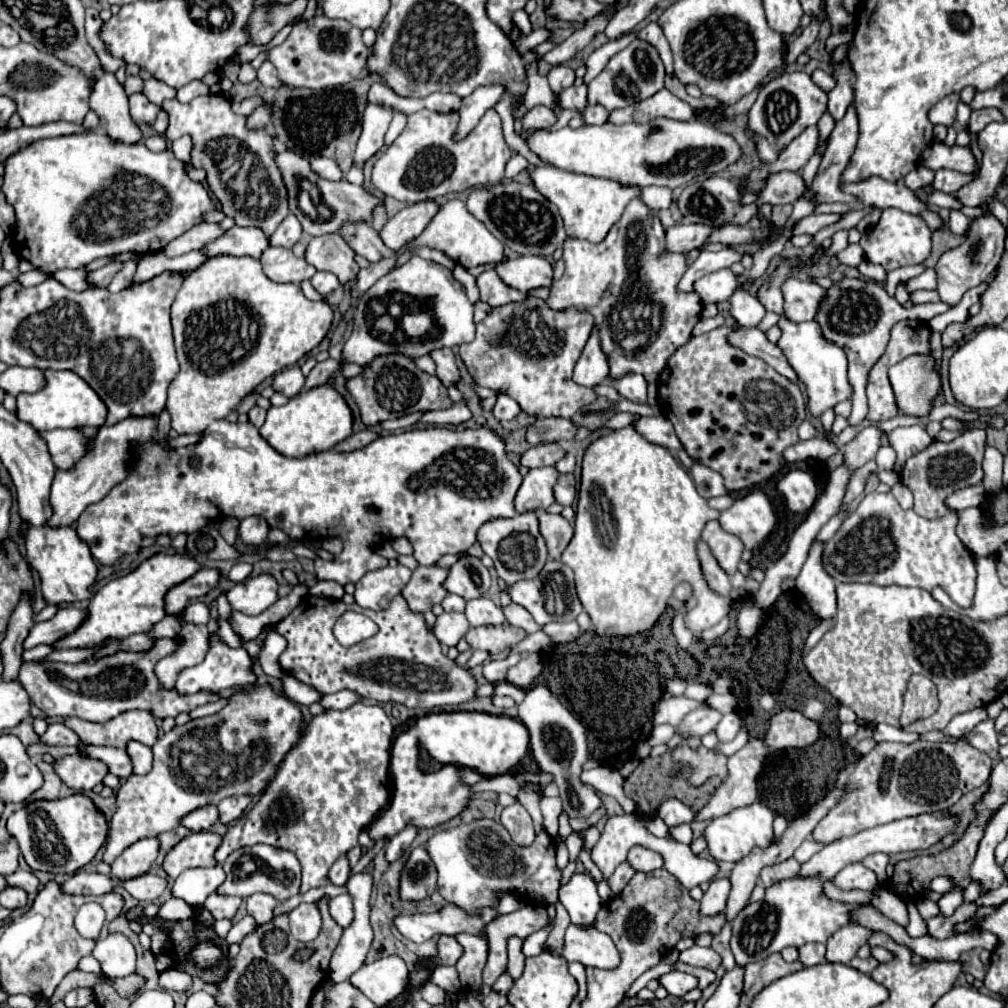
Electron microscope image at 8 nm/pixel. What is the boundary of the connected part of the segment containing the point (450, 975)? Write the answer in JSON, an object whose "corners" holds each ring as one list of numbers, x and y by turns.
{"corners":[[437,965,431,973,431,981,435,985,439,985,441,989,445,991,451,991,451,993,459,993,461,991,461,983,459,983,459,977,457,977,457,969,455,967,447,967,447,965]]}

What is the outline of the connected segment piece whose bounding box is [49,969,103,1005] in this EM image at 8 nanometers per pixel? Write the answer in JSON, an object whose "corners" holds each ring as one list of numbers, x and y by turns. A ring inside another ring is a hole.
{"corners":[[75,969,75,971,71,971,71,973,61,981,61,985,57,987,57,991,55,991,53,997,49,999,49,1005,55,1003,55,1001,59,1001,59,999,63,999,71,989,77,989,77,987,93,987,93,985,95,985,97,981,101,981,101,979,103,979,103,975,85,973,85,971]]}

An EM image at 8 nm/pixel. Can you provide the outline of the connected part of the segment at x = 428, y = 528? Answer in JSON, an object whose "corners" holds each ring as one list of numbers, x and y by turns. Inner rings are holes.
{"corners":[[219,419,219,421,213,421,201,441,195,445,193,449,193,455,191,455,191,445,187,447,177,447,177,449,161,449,159,443,145,443,145,447,139,447,135,451,135,457,139,457,139,461,135,463,133,461,133,471,131,475,121,481,119,485,115,485,99,503,93,503,89,505,81,517,77,519,77,533,79,537,89,545,91,549,91,555,101,561,103,565,113,565,121,555,125,553,135,553,139,549,139,541,141,537,155,537,155,535,161,535,161,533,167,533,171,537,175,537,177,533,193,533,193,531,199,531,205,521,209,517,215,517,215,519,221,519,223,515,227,517,237,517,237,519,245,519,249,515,261,515,267,519,269,527,279,527,283,529,291,539,319,539,319,537,339,537,343,541,343,551,331,559,331,561,323,561,323,559,315,559,315,573,317,573,317,579,331,579,331,581,337,581,341,585,347,585,347,583,357,583,365,573,369,571,375,571,381,567,381,557,377,555,375,547,379,543,385,543,385,541,391,541,395,537,407,537,415,549,413,557,419,561,419,565,433,565,439,557,443,557,445,553,465,553,477,539,477,529,487,523,487,521,493,521,493,519,509,519,509,517,515,517,515,507,513,507,513,499,521,487,521,481,523,481,523,475,519,473,519,467,509,459,509,453,505,451,505,441,493,431,493,429,487,429,487,427,479,427,479,429,463,429,463,431,455,431,455,429,447,429,447,427,429,427,429,429,413,429,413,431,403,431,403,433,391,433,391,435,385,435,385,437,377,437,373,443,369,443,367,447,363,449,357,449,357,451,351,451,351,453,335,453,335,451,321,451,321,453,309,453,305,455,303,459,297,457,285,457,281,455,279,451,275,451,257,431,257,427,253,427,251,423,231,423,231,421,225,421,225,419]]}

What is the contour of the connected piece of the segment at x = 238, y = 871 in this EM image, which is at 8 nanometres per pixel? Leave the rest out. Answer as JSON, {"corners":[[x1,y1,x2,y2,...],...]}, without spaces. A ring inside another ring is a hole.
{"corners":[[253,845,233,851,225,861,227,879,223,885,217,887,219,895,235,895,235,897,249,897,253,893,269,893,277,901,285,901,299,893,301,885,301,865,291,851,277,849,271,845]]}

